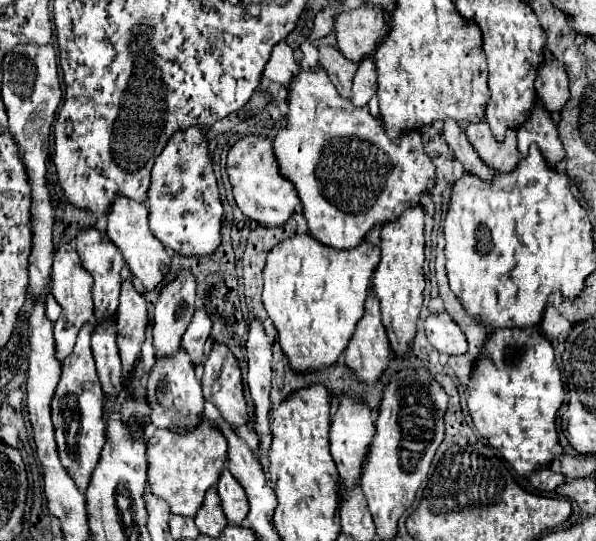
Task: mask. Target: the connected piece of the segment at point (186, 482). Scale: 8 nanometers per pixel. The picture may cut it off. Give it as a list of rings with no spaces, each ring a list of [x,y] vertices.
[[[202,415],[202,421],[186,431],[186,433],[176,433],[172,429],[156,429],[154,435],[148,439],[148,483],[150,483],[150,491],[158,497],[162,497],[164,501],[168,501],[170,511],[176,515],[186,515],[186,517],[194,517],[196,511],[200,509],[202,501],[204,501],[204,493],[206,489],[210,489],[212,485],[216,485],[216,481],[220,479],[220,473],[228,461],[228,443],[226,437],[222,435],[222,431],[208,421]]]

